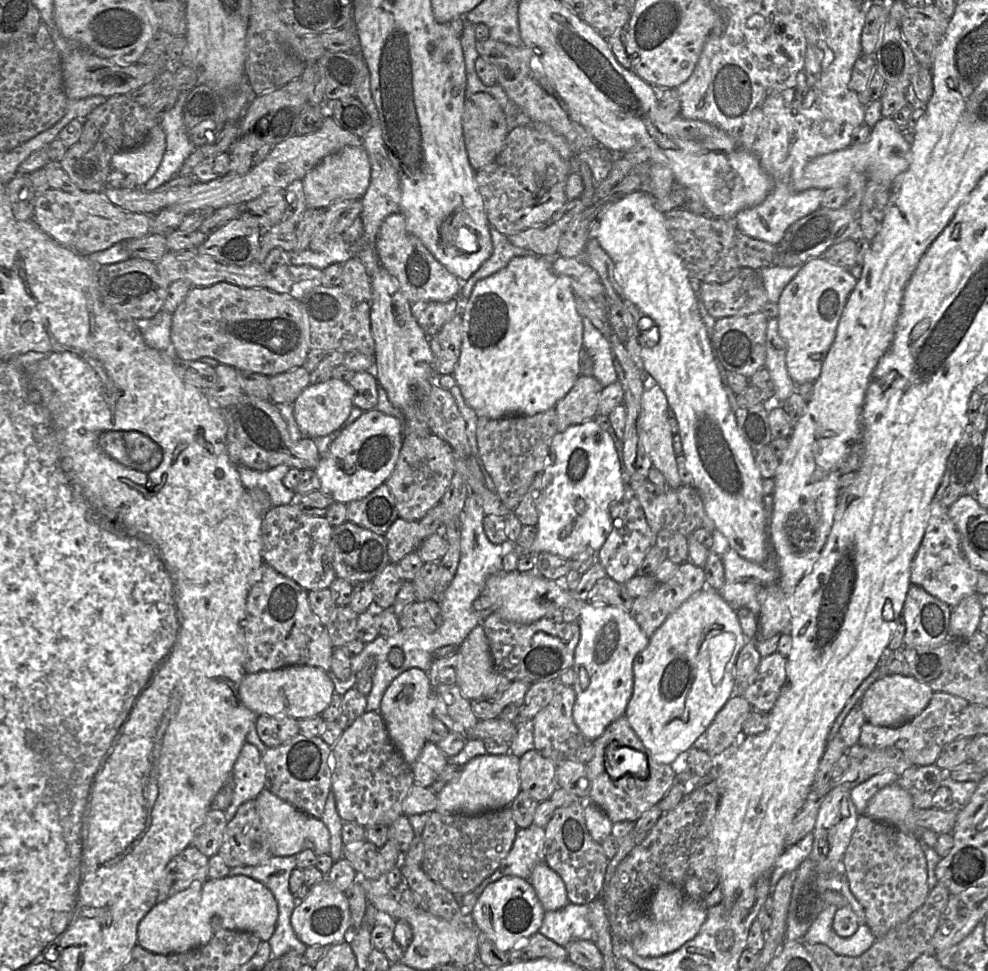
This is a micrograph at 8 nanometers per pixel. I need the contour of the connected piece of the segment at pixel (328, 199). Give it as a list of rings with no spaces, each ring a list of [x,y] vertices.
[[[363,145],[347,146],[324,157],[304,178],[303,187],[307,206],[319,209],[345,199],[361,199],[371,179],[371,164]]]

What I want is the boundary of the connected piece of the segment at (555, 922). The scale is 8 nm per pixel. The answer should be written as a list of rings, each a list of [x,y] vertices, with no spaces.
[[[569,903],[556,911],[546,911],[538,932],[565,947],[573,940],[597,942],[597,933],[588,921],[589,905]]]

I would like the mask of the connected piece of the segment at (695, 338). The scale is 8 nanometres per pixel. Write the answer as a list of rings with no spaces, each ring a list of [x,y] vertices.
[[[633,192],[604,210],[597,222],[595,236],[611,257],[625,296],[650,318],[649,322],[642,323],[642,331],[650,330],[654,325],[658,329],[657,343],[651,347],[644,346],[641,350],[645,372],[662,389],[676,417],[685,468],[692,477],[692,486],[702,498],[707,516],[715,529],[726,538],[728,545],[741,557],[763,564],[768,558],[763,478],[756,465],[754,452],[743,437],[728,401],[716,356],[698,309],[698,294],[693,289],[690,274],[675,252],[673,240],[665,226],[664,214],[657,208],[651,195]]]

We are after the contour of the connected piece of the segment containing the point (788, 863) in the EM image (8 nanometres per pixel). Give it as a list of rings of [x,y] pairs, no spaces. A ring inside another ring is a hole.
[[[813,832],[807,834],[796,844],[786,848],[778,857],[771,872],[768,874],[770,892],[772,893],[778,880],[788,873],[794,873],[799,865],[809,857],[814,841]]]

